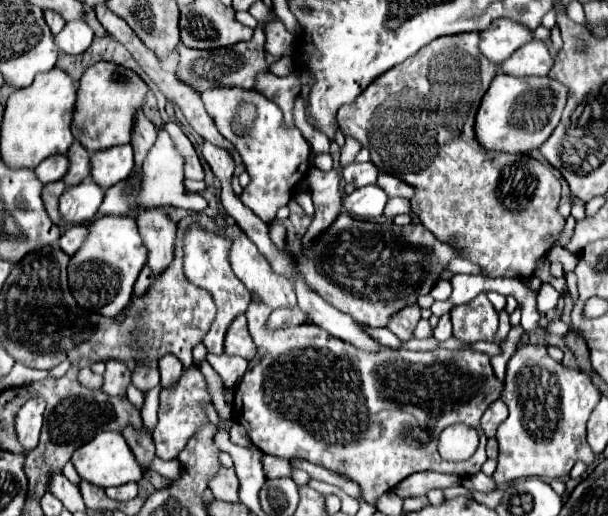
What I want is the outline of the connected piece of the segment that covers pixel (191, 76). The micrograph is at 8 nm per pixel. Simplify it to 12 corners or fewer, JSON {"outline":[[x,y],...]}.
{"outline":[[265,36],[199,52],[179,46],[177,78],[197,92],[253,88]]}

